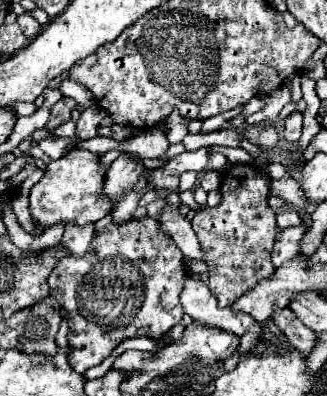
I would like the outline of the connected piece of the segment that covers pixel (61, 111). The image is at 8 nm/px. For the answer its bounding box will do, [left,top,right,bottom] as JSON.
[33,96,77,142]

